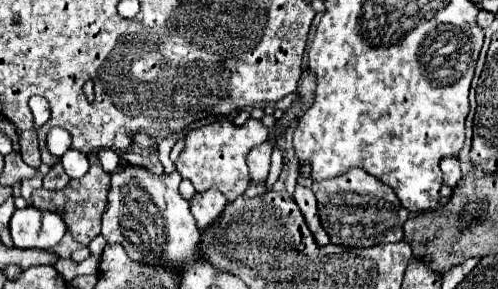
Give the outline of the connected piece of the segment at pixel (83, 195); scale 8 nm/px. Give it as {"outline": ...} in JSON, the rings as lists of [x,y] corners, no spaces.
{"outline":[[[96,153],[88,155],[90,161],[90,171],[82,177],[82,179],[72,179],[64,189],[60,191],[46,191],[46,189],[36,189],[32,193],[32,203],[38,209],[50,209],[50,211],[58,211],[66,225],[68,231],[72,233],[72,237],[82,243],[88,245],[96,235],[100,235],[100,225],[102,225],[102,213],[106,211],[108,205],[108,191],[110,191],[110,173],[106,173],[96,157]]]}

